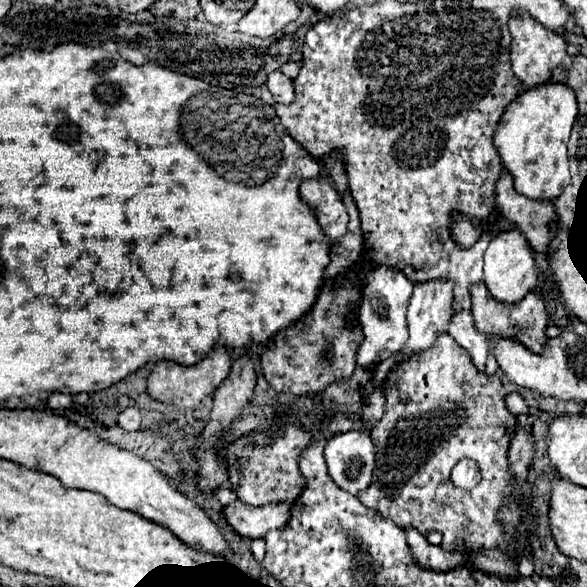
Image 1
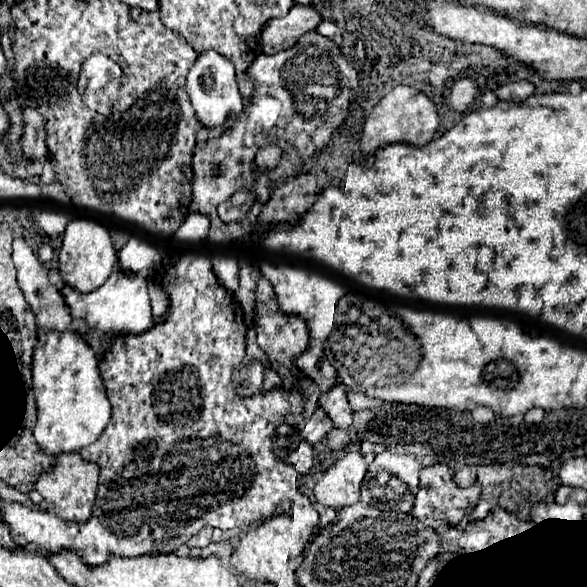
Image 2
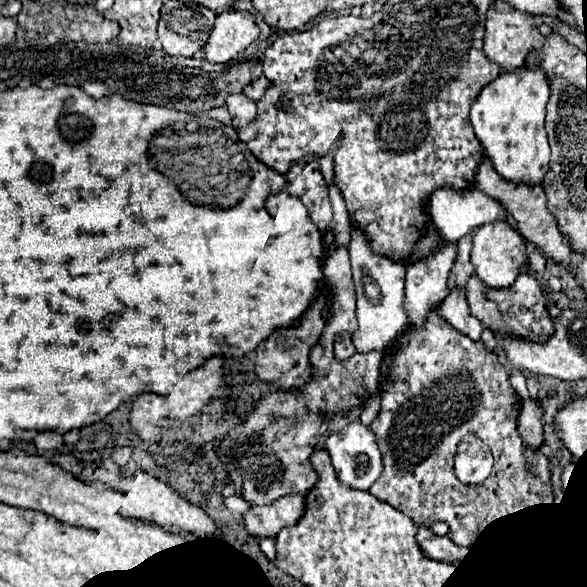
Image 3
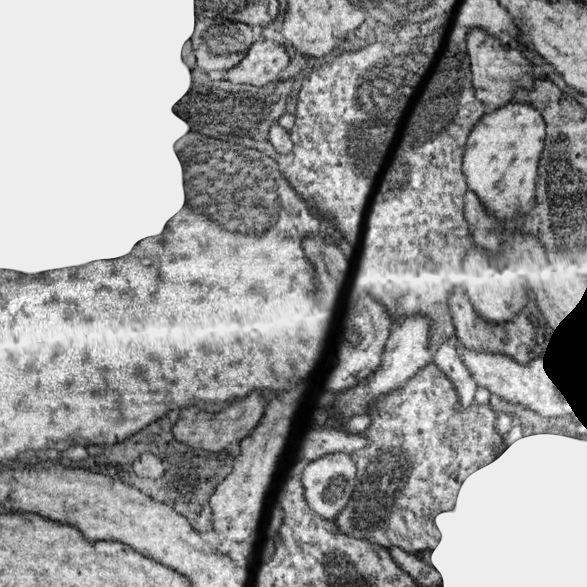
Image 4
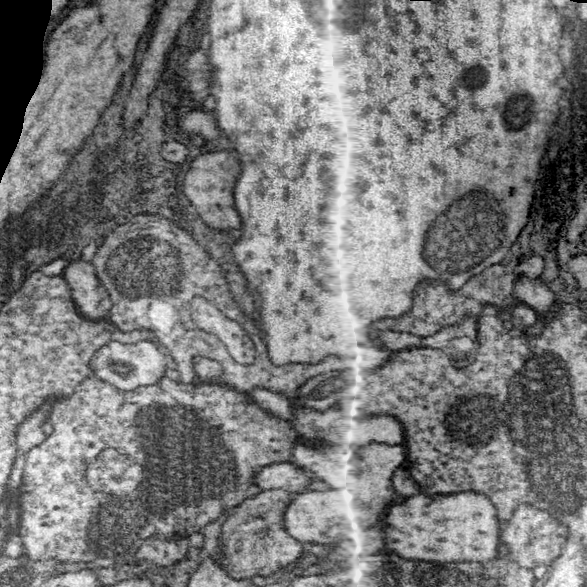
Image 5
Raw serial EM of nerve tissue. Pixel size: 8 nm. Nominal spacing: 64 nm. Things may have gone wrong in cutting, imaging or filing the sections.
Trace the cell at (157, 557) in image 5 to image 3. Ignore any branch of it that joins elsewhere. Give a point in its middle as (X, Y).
(530, 428)

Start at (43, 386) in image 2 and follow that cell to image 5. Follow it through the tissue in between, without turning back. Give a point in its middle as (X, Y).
(463, 528)

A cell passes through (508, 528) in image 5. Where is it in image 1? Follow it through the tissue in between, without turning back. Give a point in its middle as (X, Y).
(535, 52)

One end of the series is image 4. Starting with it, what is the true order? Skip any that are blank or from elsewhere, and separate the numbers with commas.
4, 1, 3, 2, 5

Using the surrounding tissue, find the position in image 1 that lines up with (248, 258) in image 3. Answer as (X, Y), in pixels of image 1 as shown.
(274, 235)

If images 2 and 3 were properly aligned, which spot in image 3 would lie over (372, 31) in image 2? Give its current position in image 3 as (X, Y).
(206, 479)

